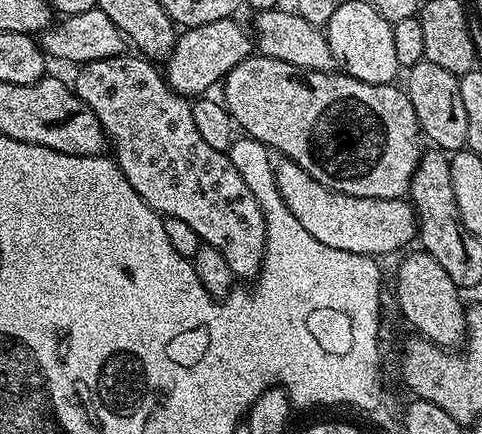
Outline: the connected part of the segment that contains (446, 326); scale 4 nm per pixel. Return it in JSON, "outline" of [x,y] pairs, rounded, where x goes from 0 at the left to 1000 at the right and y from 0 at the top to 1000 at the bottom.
{"outline":[[[865,581],[865,585],[840,583],[830,615],[822,622],[817,661],[824,673],[830,721],[840,744],[857,751],[861,767],[873,779],[886,779],[902,797],[946,802],[956,795],[965,776],[963,717],[965,698],[954,698],[956,661],[925,636],[925,618],[900,599],[900,590]]]}

